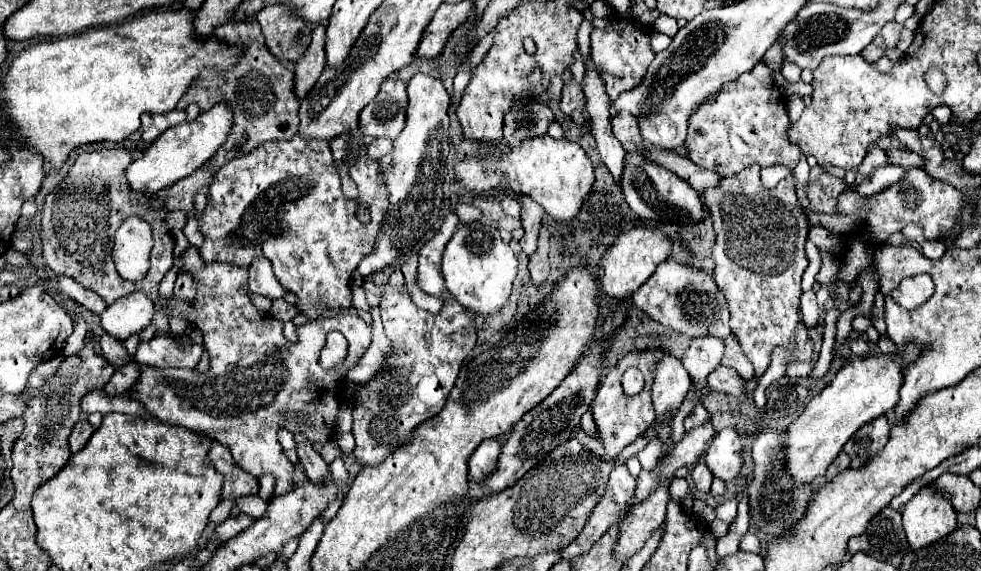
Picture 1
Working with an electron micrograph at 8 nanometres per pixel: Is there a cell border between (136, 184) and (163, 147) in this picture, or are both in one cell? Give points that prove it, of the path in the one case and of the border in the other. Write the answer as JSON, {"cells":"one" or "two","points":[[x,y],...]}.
{"cells":"one","points":[[153,165]]}

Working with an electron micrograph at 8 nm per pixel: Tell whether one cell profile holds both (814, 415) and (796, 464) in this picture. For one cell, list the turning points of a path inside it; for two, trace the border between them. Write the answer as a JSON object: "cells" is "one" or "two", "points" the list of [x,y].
{"cells":"one","points":[[810,450]]}

